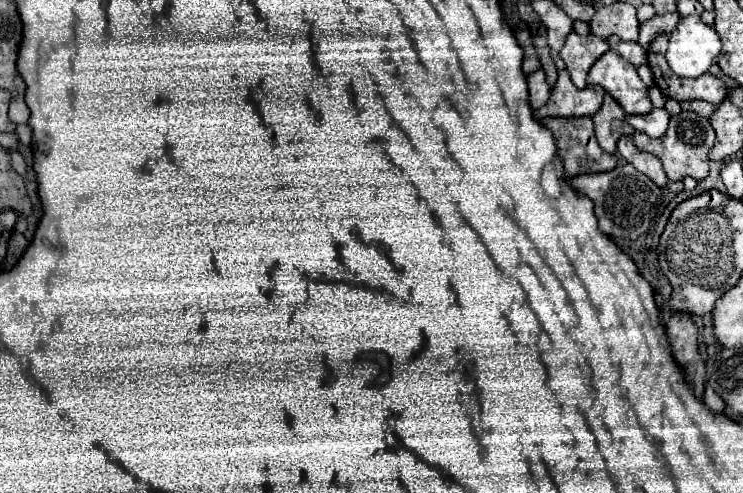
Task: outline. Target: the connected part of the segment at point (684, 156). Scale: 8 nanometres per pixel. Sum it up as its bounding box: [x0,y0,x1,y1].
[634,111,714,181]

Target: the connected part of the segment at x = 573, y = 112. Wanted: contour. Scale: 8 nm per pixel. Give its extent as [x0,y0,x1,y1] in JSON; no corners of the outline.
[536,71,604,117]

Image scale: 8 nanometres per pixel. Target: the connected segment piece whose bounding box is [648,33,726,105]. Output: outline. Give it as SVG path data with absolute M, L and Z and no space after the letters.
M660 33L658 37L654 37L648 49L648 65L652 69L654 83L662 91L662 95L676 101L704 99L714 105L720 105L720 101L726 97L724 81L712 73L704 73L696 79L676 77L676 73L672 73L664 59L666 39L670 39L670 33Z

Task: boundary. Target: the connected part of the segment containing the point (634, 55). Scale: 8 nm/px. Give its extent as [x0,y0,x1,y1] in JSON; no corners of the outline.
[608,37,646,67]

